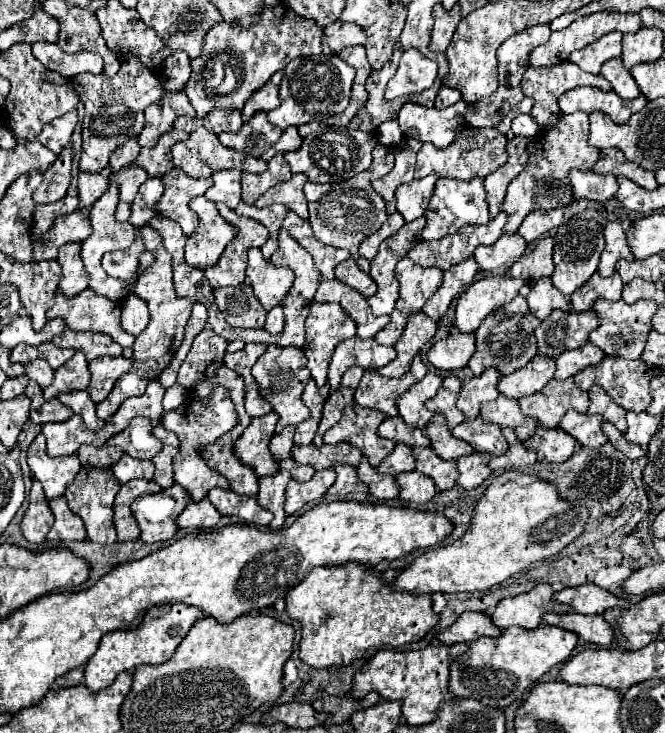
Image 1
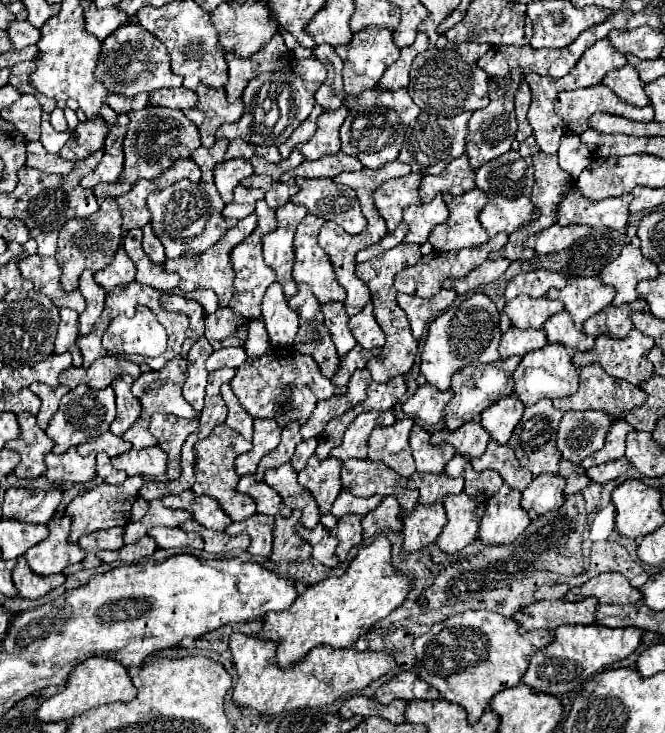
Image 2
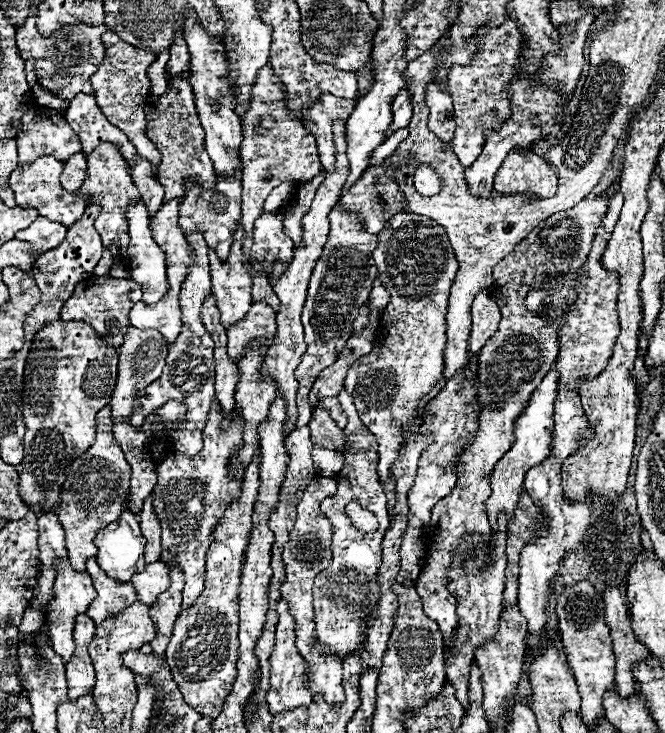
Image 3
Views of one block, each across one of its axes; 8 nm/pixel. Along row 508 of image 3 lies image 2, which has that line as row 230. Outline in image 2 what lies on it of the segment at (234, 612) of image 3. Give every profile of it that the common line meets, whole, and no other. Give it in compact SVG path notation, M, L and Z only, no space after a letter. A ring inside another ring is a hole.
M252 212L250 216L246 216L244 220L240 220L234 228L230 228L214 246L210 246L204 254L196 256L196 258L176 258L176 260L166 260L164 262L164 268L166 270L172 270L176 274L180 274L180 288L184 292L194 292L194 290L214 290L220 298L220 306L228 306L232 294L234 294L234 270L232 270L232 264L228 260L228 252L232 252L232 246L240 244L248 234L252 234L252 230L256 228L256 212Z

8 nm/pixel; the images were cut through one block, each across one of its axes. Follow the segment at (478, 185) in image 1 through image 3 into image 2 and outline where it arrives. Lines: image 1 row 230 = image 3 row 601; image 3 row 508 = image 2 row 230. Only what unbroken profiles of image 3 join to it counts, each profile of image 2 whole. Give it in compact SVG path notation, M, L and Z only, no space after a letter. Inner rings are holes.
M474 188L460 196L444 194L444 202L450 216L432 230L430 244L436 250L460 250L488 242L488 234L478 222L478 214L486 204L484 192Z

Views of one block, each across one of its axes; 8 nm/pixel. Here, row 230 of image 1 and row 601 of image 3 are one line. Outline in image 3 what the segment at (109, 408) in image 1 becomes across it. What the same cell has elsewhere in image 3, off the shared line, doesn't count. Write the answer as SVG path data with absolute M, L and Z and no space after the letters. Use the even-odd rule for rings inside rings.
M150 562L146 564L144 572L132 576L132 584L138 592L138 600L148 604L148 606L154 606L158 596L168 588L170 584L170 570L164 562Z

